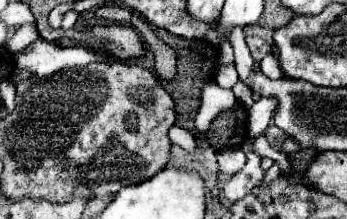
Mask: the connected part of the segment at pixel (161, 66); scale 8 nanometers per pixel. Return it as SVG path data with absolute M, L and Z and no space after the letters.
M146 26L146 30L140 30L144 44L148 46L148 50L154 52L156 58L156 72L162 80L172 80L176 76L176 54L170 46L166 46L150 26Z

